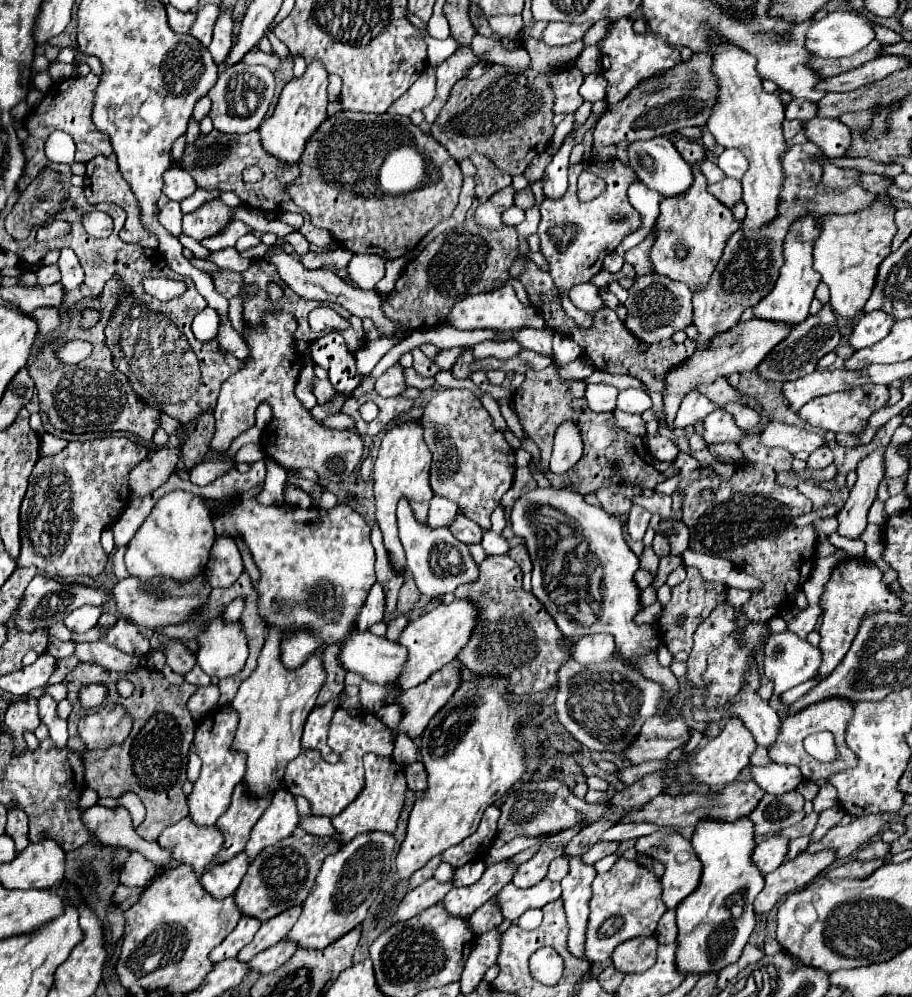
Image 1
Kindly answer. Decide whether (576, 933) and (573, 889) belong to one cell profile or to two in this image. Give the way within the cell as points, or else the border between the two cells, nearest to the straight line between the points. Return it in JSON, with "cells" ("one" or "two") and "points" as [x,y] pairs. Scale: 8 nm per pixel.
{"cells":"one","points":[[573,911]]}

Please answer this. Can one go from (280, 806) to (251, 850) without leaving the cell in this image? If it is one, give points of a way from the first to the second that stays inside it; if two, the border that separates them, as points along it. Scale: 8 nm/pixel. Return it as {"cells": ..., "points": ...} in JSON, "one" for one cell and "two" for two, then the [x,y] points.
{"cells":"one","points":[[257,838]]}

